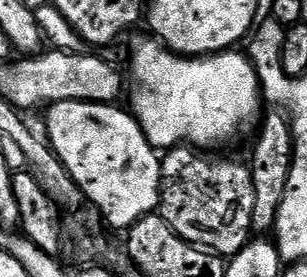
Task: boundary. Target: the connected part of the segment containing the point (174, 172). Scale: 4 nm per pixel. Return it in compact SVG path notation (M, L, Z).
M188 145L173 147L160 164L160 206L162 216L188 243L213 255L231 257L253 238L254 181L247 162L207 159L207 154Z

